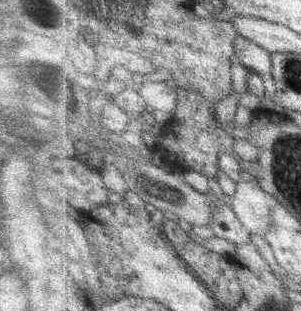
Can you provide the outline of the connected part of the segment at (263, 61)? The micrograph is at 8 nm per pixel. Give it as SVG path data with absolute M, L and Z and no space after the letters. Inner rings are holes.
M242 35L235 41L236 55L248 69L249 73L259 73L268 87L267 103L272 95L277 95L276 80L273 76L273 53L264 49L258 42Z

